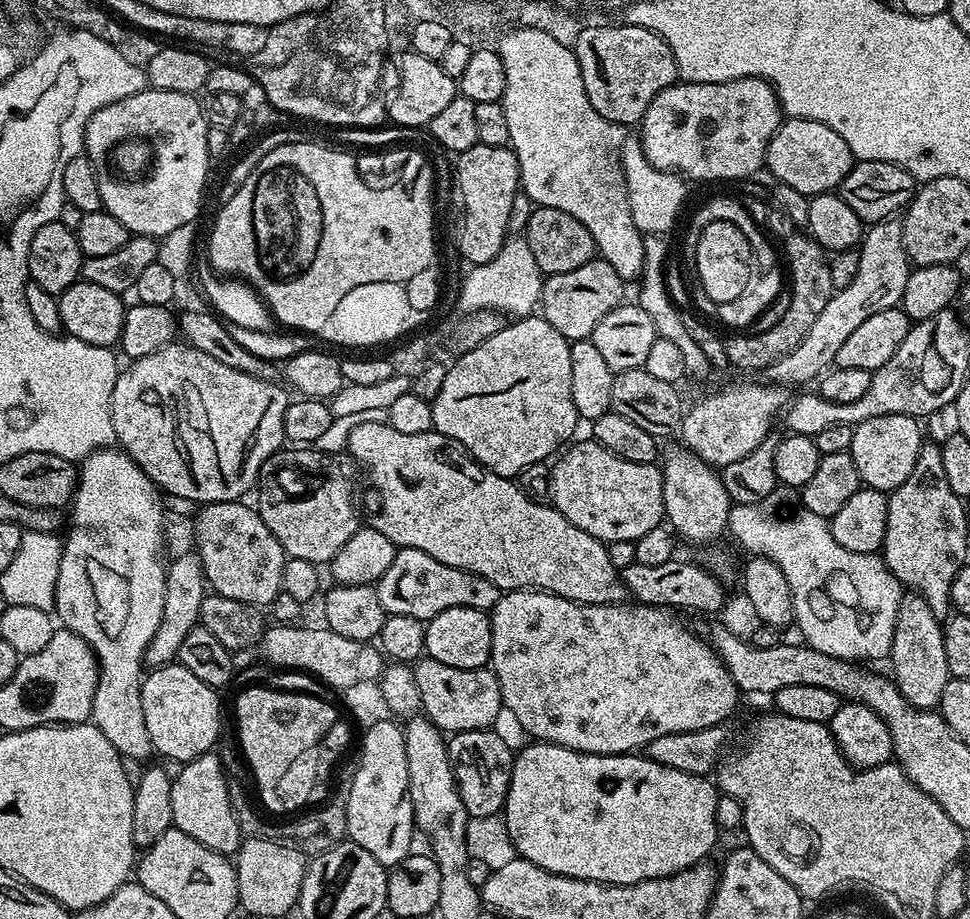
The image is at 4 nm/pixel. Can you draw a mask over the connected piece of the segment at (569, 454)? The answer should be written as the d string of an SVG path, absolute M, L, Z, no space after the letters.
M591 438L579 440L569 443L555 457L556 465L554 463L551 465L552 477L548 495L552 507L558 509L567 520L574 522L578 530L586 530L586 534L608 544L627 540L636 541L642 538L642 534L661 527L665 519L664 499L662 498L663 471L656 464L626 462L626 458L618 458L618 454L606 450L606 446L602 446L597 440Z

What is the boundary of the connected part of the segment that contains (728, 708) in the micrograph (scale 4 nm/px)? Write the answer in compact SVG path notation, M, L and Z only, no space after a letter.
M521 590L519 592L504 592L499 598L495 606L490 609L490 619L492 621L492 658L490 667L492 673L498 678L500 683L500 698L505 709L512 711L512 716L529 732L531 739L536 742L545 744L557 744L558 746L566 746L570 750L578 750L579 752L589 752L590 754L598 754L599 756L623 756L625 754L635 753L637 750L643 749L650 742L654 742L654 738L662 738L662 734L678 734L679 732L693 732L694 730L702 730L703 728L715 728L723 725L724 719L731 714L736 708L736 696L738 697L738 689L734 678L728 673L728 668L716 651L713 650L707 642L707 639L695 636L682 621L679 620L675 611L667 608L651 608L648 604L637 604L635 602L625 602L622 604L580 604L577 600L567 600L561 596L555 596L552 592L542 592L539 590Z

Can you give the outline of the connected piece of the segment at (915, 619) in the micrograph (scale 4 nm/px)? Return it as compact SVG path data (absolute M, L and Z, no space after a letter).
M908 590L900 597L898 618L894 622L894 638L892 639L891 679L896 689L910 702L910 706L936 710L940 707L942 690L946 690L950 679L946 662L946 646L941 617L930 610L928 603L922 599L919 591Z

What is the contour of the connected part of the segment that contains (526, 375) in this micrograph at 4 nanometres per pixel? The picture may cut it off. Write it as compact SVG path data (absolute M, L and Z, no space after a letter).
M533 314L523 318L516 318L511 322L505 323L504 328L498 330L498 334L486 338L486 342L474 346L474 350L457 355L455 357L456 361L451 361L445 382L442 383L442 388L438 391L436 400L432 401L432 413L434 414L434 422L432 423L433 429L455 440L472 459L479 462L479 464L488 469L489 472L493 472L499 476L516 478L519 477L526 466L545 463L549 458L555 457L557 453L577 435L575 432L576 424L578 425L578 417L574 410L574 398L570 398L571 349L571 343L567 338L562 334L558 334L558 330L554 330L554 326L550 326L550 322L546 322L543 315Z

